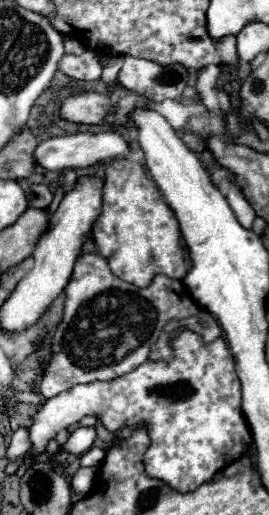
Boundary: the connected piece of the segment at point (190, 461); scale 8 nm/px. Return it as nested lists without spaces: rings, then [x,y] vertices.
[[[184,330],[184,332],[180,332],[178,336],[174,336],[174,338],[168,342],[168,346],[170,346],[170,350],[172,350],[172,358],[170,358],[168,362],[164,362],[164,360],[146,360],[144,364],[140,364],[136,370],[128,372],[126,376],[118,376],[118,378],[114,378],[114,380],[104,380],[104,382],[96,380],[96,382],[90,382],[90,384],[78,384],[78,386],[74,386],[74,388],[70,388],[70,390],[66,390],[66,392],[54,396],[54,398],[50,398],[50,400],[46,400],[44,406],[42,406],[42,408],[38,410],[38,414],[34,416],[32,426],[30,426],[32,456],[44,452],[44,450],[46,450],[46,444],[48,444],[50,438],[54,438],[60,430],[78,424],[78,422],[80,422],[84,416],[88,416],[88,414],[98,416],[98,418],[102,420],[102,424],[106,426],[106,430],[110,430],[110,432],[120,430],[124,424],[136,426],[138,422],[144,420],[144,422],[146,422],[146,428],[148,428],[148,436],[150,436],[150,446],[148,446],[148,450],[146,450],[146,454],[144,454],[146,474],[152,476],[152,478],[164,480],[166,484],[170,484],[170,486],[172,486],[174,490],[178,490],[178,492],[190,492],[190,490],[196,490],[200,484],[212,480],[212,476],[214,476],[218,470],[222,470],[222,468],[228,466],[230,462],[234,462],[234,460],[238,460],[240,456],[244,456],[244,454],[250,450],[250,446],[252,446],[252,432],[250,432],[250,428],[248,428],[248,424],[246,424],[246,420],[244,420],[242,408],[240,408],[240,380],[238,380],[236,370],[234,370],[234,358],[232,358],[230,350],[226,348],[226,344],[222,344],[222,340],[216,340],[216,342],[212,342],[212,344],[206,344],[198,332]]]

